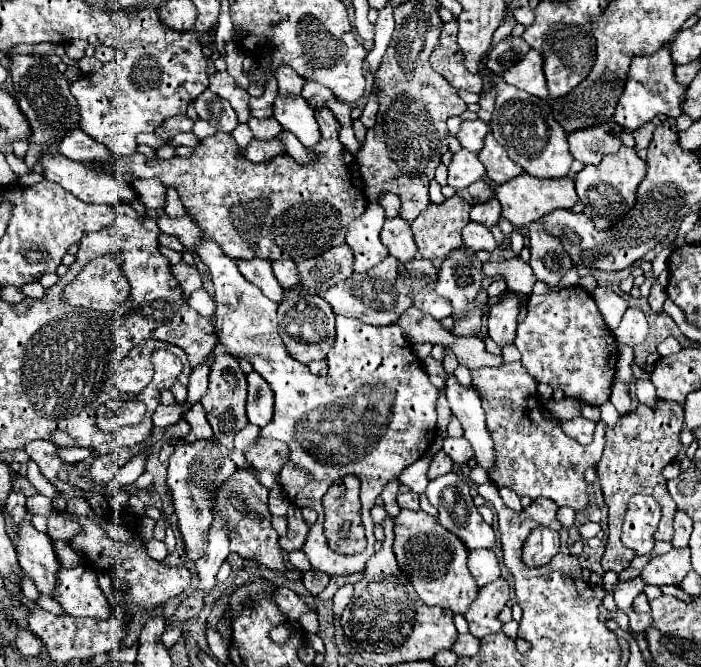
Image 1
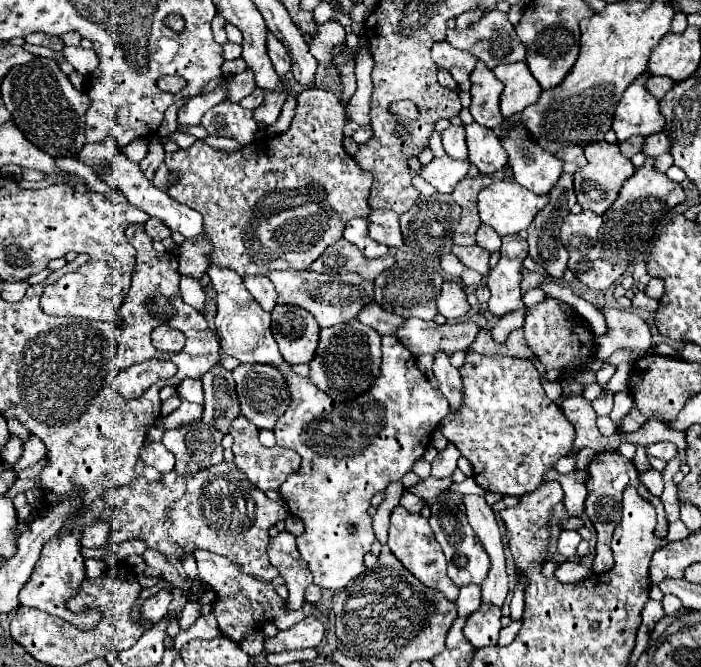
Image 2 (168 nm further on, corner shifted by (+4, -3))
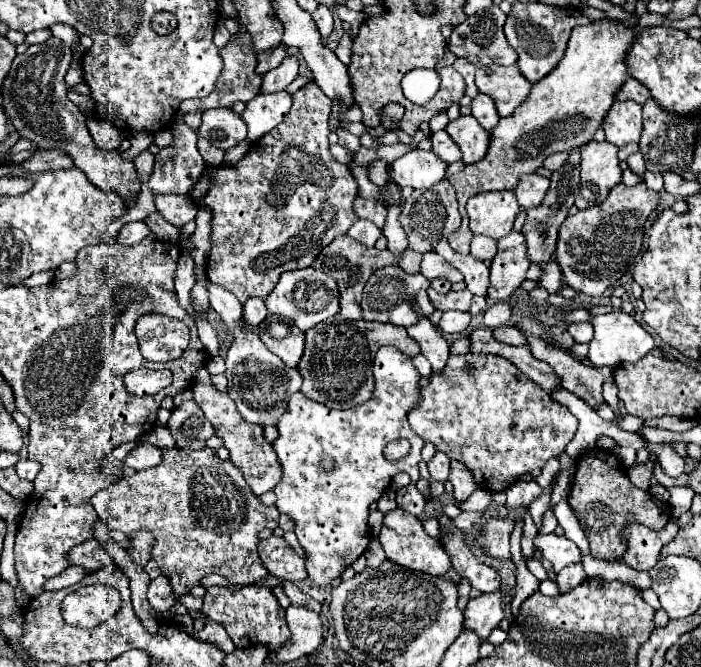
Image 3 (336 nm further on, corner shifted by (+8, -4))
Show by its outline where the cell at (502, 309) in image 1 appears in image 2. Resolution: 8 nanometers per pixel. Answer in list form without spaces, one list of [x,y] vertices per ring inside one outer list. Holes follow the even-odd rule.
[[[504,236],[500,252],[500,262],[490,270],[486,280],[492,292],[488,300],[488,312],[494,318],[504,318],[506,314],[524,306],[520,292],[520,266],[528,256],[528,242],[518,236]]]

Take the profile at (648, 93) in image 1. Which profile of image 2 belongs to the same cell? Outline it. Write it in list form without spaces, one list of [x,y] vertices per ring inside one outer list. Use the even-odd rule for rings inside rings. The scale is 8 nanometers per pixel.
[[[648,72],[638,76],[628,86],[628,90],[624,92],[624,96],[614,112],[612,130],[616,132],[620,142],[628,140],[630,136],[636,136],[636,134],[650,136],[664,128],[664,116],[660,116],[660,100],[654,98],[646,90],[648,78],[650,78]]]

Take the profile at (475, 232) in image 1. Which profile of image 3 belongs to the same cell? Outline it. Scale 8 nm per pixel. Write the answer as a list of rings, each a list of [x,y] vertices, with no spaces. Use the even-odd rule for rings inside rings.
[[[444,237],[434,245],[434,251],[438,255],[442,255],[450,265],[454,265],[464,275],[468,291],[472,291],[474,295],[486,297],[488,281],[490,281],[490,269],[482,261],[474,259],[472,255],[452,253],[452,249],[450,249],[450,245],[448,245],[448,241]]]

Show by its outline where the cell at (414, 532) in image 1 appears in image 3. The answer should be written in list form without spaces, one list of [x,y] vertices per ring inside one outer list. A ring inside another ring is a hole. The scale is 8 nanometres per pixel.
[[[394,509],[388,511],[384,515],[384,523],[382,523],[382,531],[378,535],[382,549],[386,551],[386,557],[402,567],[414,569],[414,571],[422,571],[422,573],[430,573],[430,575],[444,575],[450,569],[450,557],[448,553],[442,549],[440,541],[432,539],[422,523],[418,521],[418,517],[414,517],[412,513],[404,511],[404,509]]]

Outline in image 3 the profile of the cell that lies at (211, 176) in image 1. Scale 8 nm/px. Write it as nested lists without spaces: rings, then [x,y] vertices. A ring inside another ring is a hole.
[[[314,81],[298,89],[292,97],[292,109],[276,129],[254,141],[246,157],[236,167],[204,169],[190,195],[198,207],[208,207],[212,211],[212,249],[208,253],[206,277],[234,293],[240,303],[250,297],[266,299],[284,271],[308,267],[322,247],[330,245],[334,237],[344,235],[358,219],[352,207],[352,201],[358,195],[356,179],[346,165],[332,157],[328,149],[328,117],[332,101]]]

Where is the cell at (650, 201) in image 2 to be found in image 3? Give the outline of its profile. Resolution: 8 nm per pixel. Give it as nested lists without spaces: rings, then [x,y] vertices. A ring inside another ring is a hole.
[[[618,183],[606,197],[602,205],[594,205],[590,209],[578,211],[560,225],[560,235],[556,243],[556,259],[562,267],[566,283],[590,297],[600,297],[612,287],[636,259],[642,237],[644,223],[648,215],[656,209],[660,195],[650,191],[644,183],[634,187],[626,187]]]

